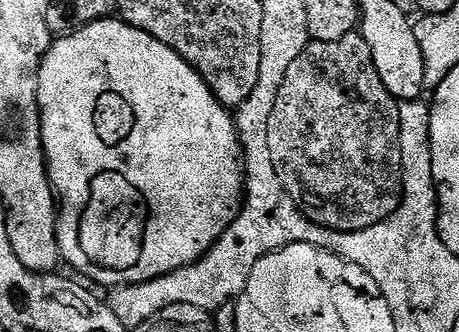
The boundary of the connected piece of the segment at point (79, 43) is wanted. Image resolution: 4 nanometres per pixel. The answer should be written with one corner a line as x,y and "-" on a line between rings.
105,19
95,21
89,25
81,25
73,28
73,33
68,33
65,37
57,36
48,47
48,54
40,59
40,74
36,76
36,94
38,95
38,107
40,108
40,139
44,144
44,159
48,167
48,179
52,183
53,190
58,198
58,216
56,218
56,234
60,244
60,256
63,264
69,265
72,269
77,269
84,277
89,277
93,281
91,284
108,285
107,287
119,287
122,285
141,285
147,281
158,279
167,273
178,271
182,267
192,265
199,257
206,256
212,249
212,244
234,223
234,219
240,214
240,206
244,197
244,175
242,172
242,150
240,139
236,136
236,122
233,114
220,104
220,100
210,91
210,87
200,78
200,72
190,63
186,63
166,43
158,43
146,31
138,31
132,25
119,19

